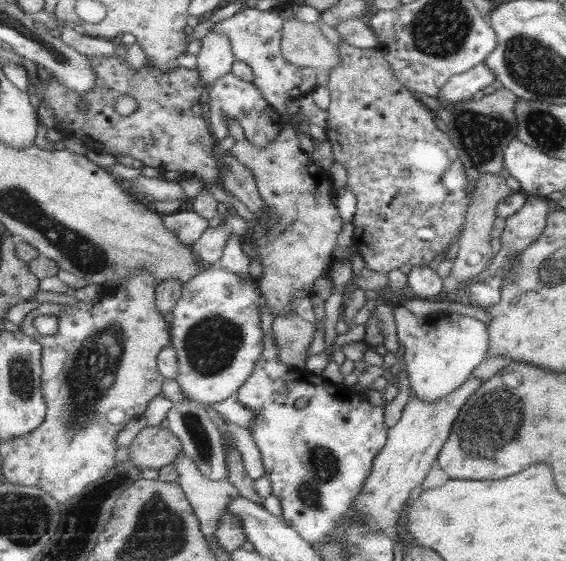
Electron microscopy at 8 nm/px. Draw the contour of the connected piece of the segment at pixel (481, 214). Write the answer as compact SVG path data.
M482 173L476 180L472 198L468 205L465 216L465 229L462 231L457 245L451 255L452 270L449 275L443 279L445 291L459 289L467 280L471 280L475 275L483 272L487 263L492 259L491 253L491 233L494 227L497 204L508 195L515 193L515 190L507 186L505 178L492 173Z

